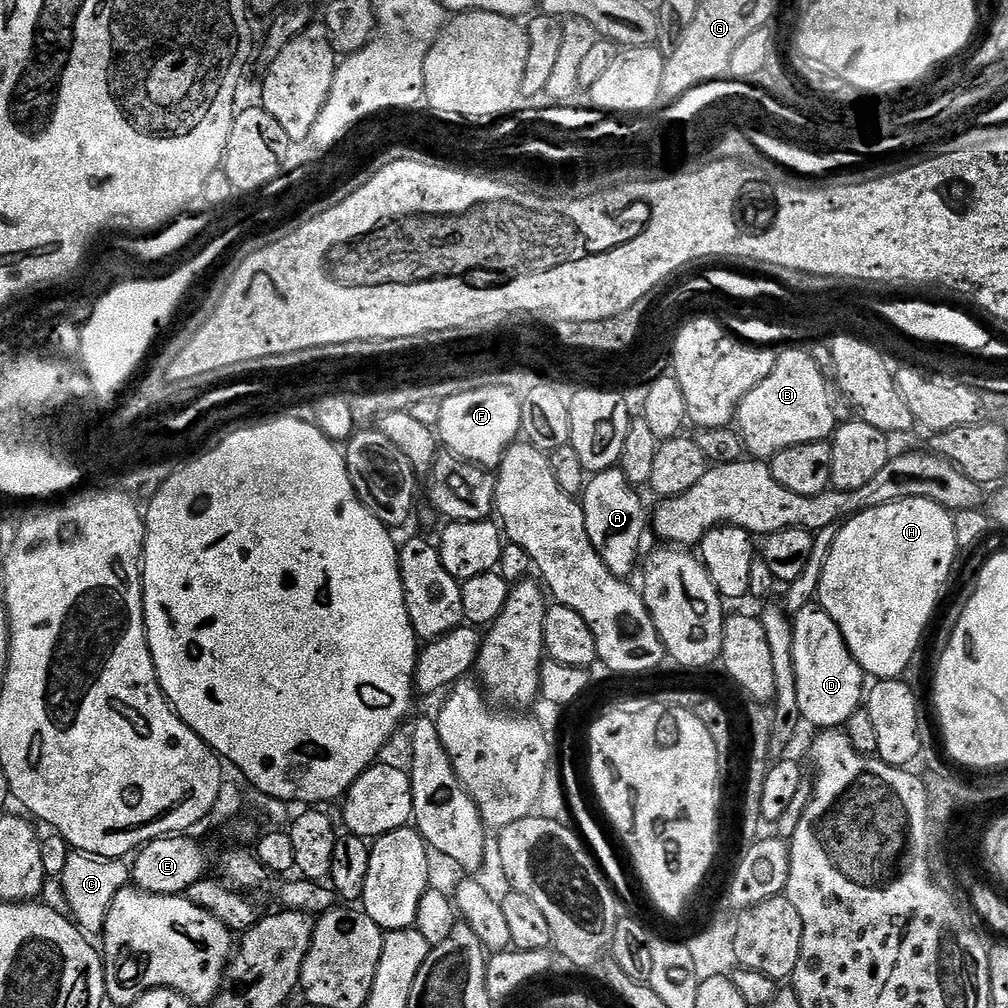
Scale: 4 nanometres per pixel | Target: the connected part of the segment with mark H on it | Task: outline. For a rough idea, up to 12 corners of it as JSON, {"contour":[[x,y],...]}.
{"contour":[[926,498],[840,525],[818,604],[869,677],[911,666],[960,555]]}

